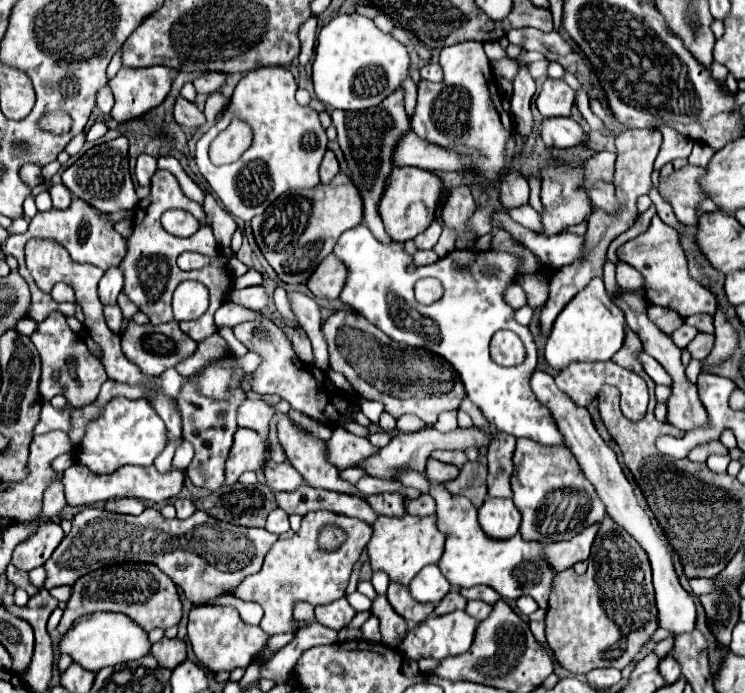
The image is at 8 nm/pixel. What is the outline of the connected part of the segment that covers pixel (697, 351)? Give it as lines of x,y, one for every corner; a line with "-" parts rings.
697,334
695,340
687,346
687,350
691,352
691,356
695,360
703,360
713,350
713,344
715,344
715,336
713,334

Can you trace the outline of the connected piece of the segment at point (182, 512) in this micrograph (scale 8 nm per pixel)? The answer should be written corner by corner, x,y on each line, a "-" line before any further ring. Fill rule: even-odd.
176,499
174,507
176,509
176,517
181,518
181,520
189,518
195,512
194,503
190,499

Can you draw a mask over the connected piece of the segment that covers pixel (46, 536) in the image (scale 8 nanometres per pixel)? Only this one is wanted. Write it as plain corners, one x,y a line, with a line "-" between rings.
47,520
39,526
37,534
33,534
31,538
27,538
23,544
19,544
13,552
13,560
11,564
17,570
33,570
37,566
43,566
47,562
47,558
53,554
53,550
59,546
59,542
63,540
65,532
59,524

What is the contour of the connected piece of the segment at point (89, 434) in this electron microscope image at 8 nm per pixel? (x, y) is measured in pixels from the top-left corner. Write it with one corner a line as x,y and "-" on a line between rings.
117,396
109,400
99,416
85,428
81,444
75,448
75,462
95,474
111,474
125,464
151,466
167,446
167,428
149,400
129,400

